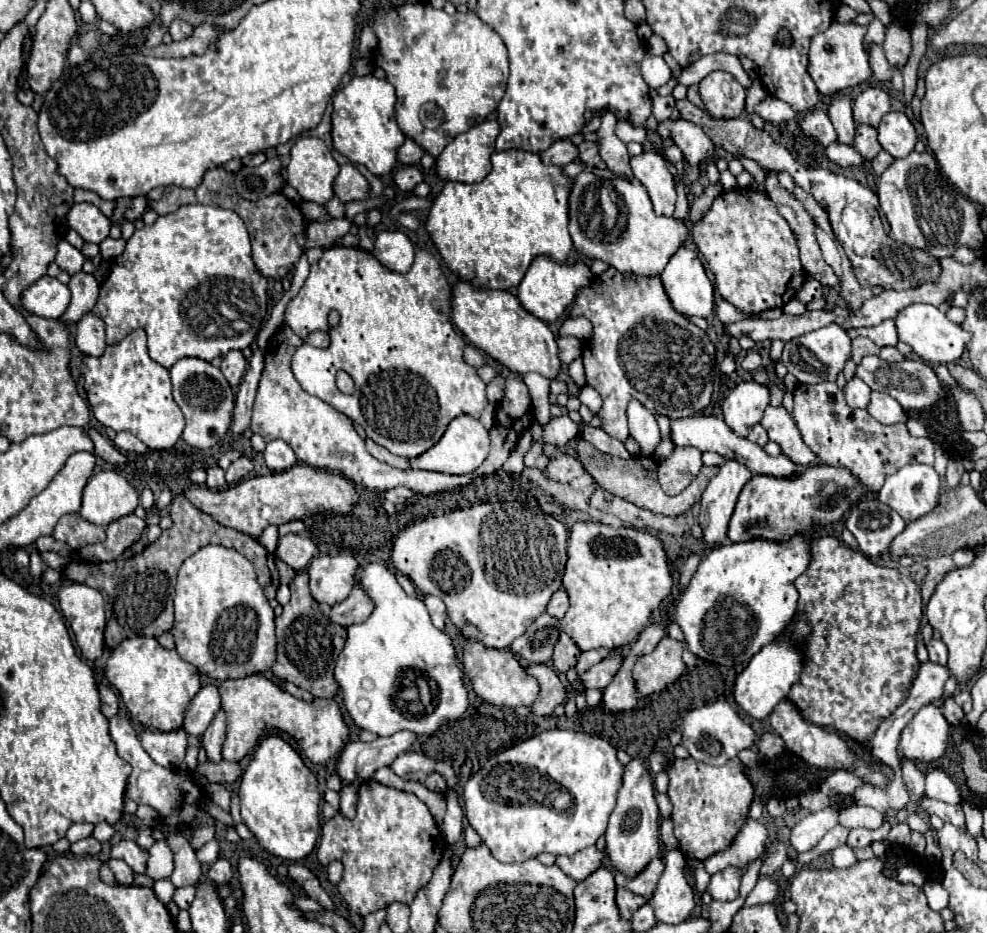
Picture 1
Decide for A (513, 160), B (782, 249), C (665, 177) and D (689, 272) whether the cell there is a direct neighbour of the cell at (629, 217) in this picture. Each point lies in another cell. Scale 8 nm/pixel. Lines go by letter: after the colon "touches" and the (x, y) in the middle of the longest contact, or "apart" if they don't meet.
A: touches (568, 215)
B: touches (689, 233)
C: touches (650, 199)
D: touches (670, 257)

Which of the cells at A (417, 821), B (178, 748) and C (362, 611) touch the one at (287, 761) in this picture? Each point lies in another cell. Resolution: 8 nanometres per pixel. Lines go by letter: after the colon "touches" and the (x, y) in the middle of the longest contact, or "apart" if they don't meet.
A: touches (319, 834)
B: apart
C: apart

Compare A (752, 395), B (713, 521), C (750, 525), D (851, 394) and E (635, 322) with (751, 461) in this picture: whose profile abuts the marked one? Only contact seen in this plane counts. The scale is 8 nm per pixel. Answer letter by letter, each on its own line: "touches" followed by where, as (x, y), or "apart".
A: touches (730, 427)
B: touches (742, 464)
C: touches (778, 477)
D: apart
E: touches (686, 416)

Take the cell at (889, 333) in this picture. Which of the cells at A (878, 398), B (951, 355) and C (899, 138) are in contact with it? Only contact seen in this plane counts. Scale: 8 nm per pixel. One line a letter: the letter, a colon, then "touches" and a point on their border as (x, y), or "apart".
A: apart
B: touches (896, 330)
C: apart

